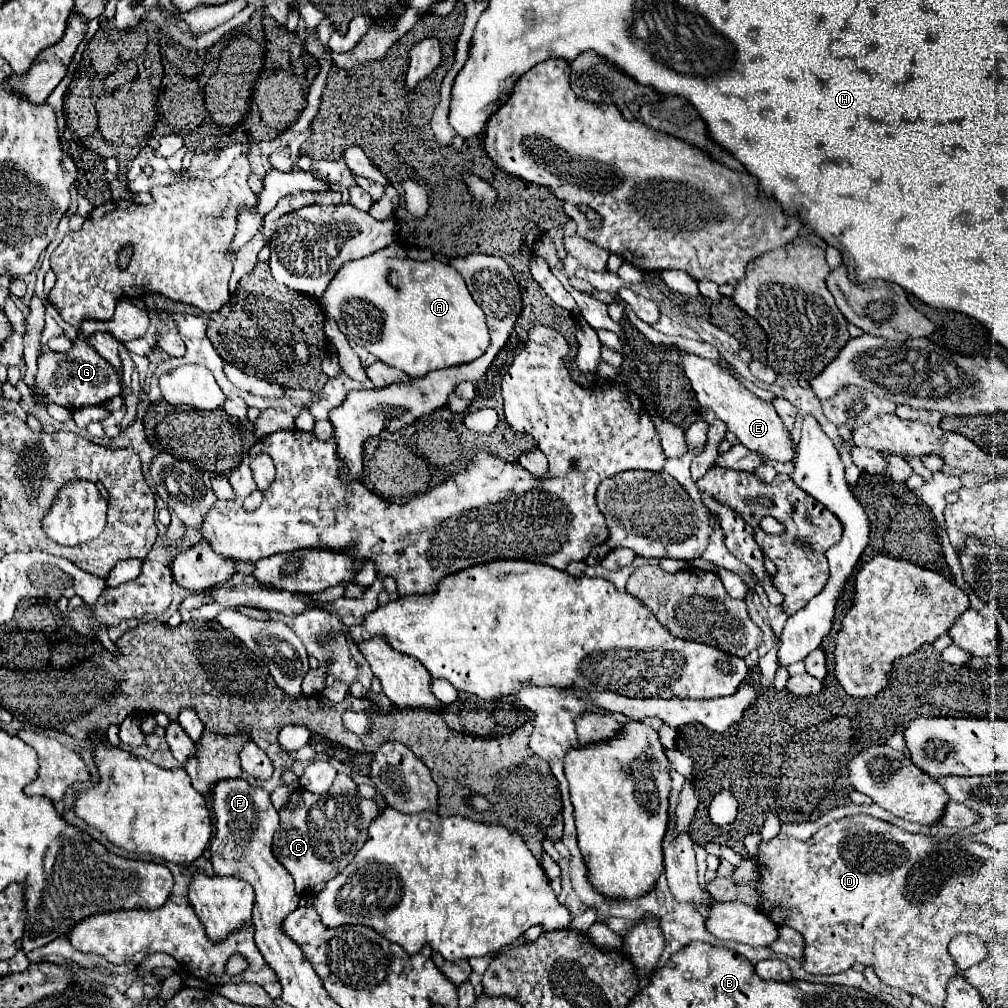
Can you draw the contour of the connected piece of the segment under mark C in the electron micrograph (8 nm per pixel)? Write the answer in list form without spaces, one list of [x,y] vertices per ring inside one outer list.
[[[337,775],[331,789],[323,795],[297,789],[285,809],[279,811],[281,829],[273,837],[275,859],[295,879],[299,897],[315,897],[329,879],[339,875],[367,841],[367,827],[377,817],[377,805],[357,795],[357,785],[349,775]]]

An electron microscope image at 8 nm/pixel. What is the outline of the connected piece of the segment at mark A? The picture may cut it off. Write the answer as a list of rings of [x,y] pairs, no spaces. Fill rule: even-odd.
[[[387,245],[369,257],[347,261],[319,299],[325,315],[339,325],[343,335],[357,337],[371,355],[389,367],[401,369],[411,379],[423,377],[435,369],[463,365],[481,357],[489,347],[485,313],[473,301],[463,277],[451,265],[437,259],[417,263],[405,255],[397,255],[397,251],[397,247],[393,249],[393,245]]]

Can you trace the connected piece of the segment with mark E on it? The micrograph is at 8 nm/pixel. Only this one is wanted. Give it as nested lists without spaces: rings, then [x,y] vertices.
[[[681,351],[681,365],[685,369],[687,379],[691,381],[691,387],[697,395],[697,401],[701,407],[713,411],[721,421],[727,423],[727,429],[737,435],[739,443],[743,443],[747,449],[765,455],[767,459],[775,461],[793,461],[793,441],[789,431],[785,429],[783,421],[775,413],[773,405],[753,395],[749,389],[745,389],[731,373],[727,373],[721,365],[717,365],[711,359]]]

